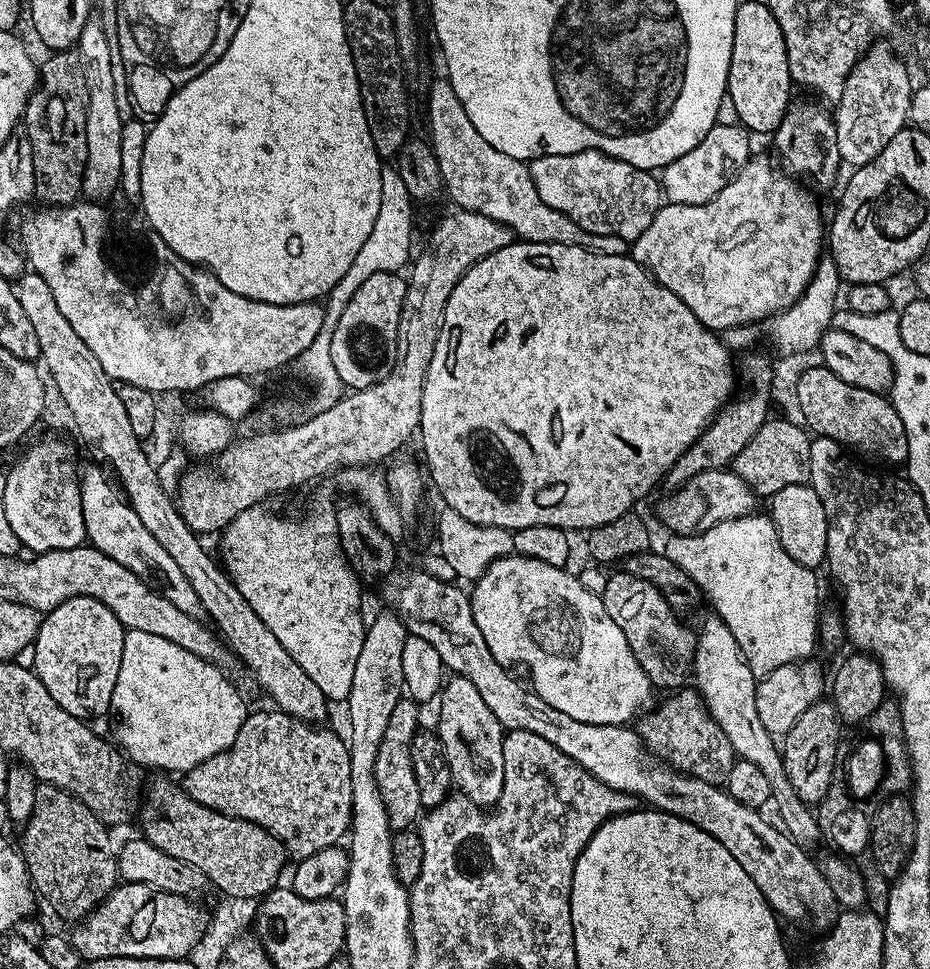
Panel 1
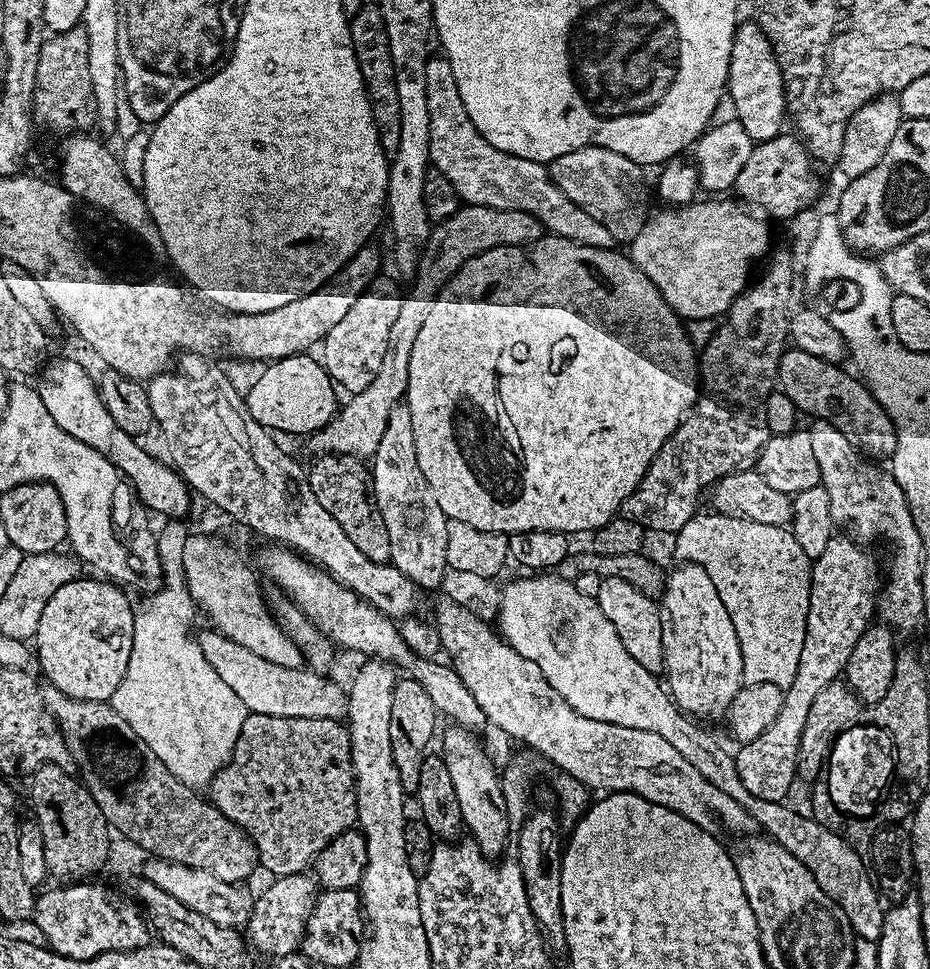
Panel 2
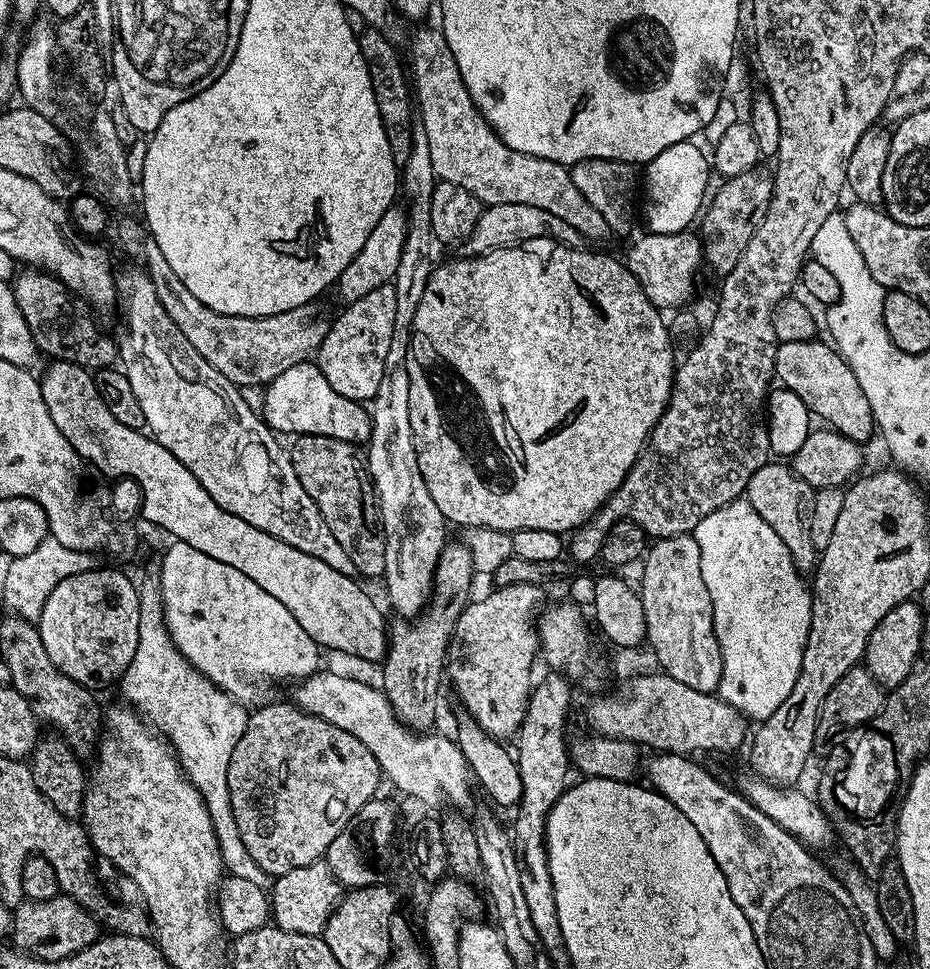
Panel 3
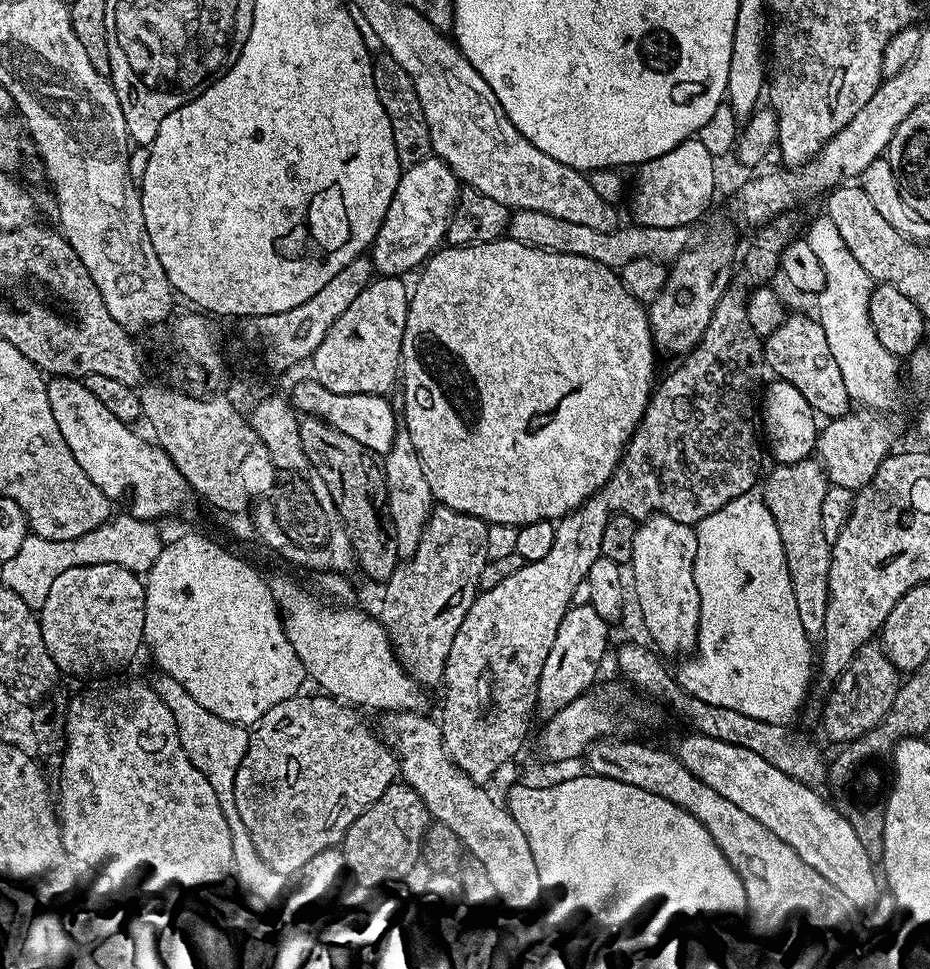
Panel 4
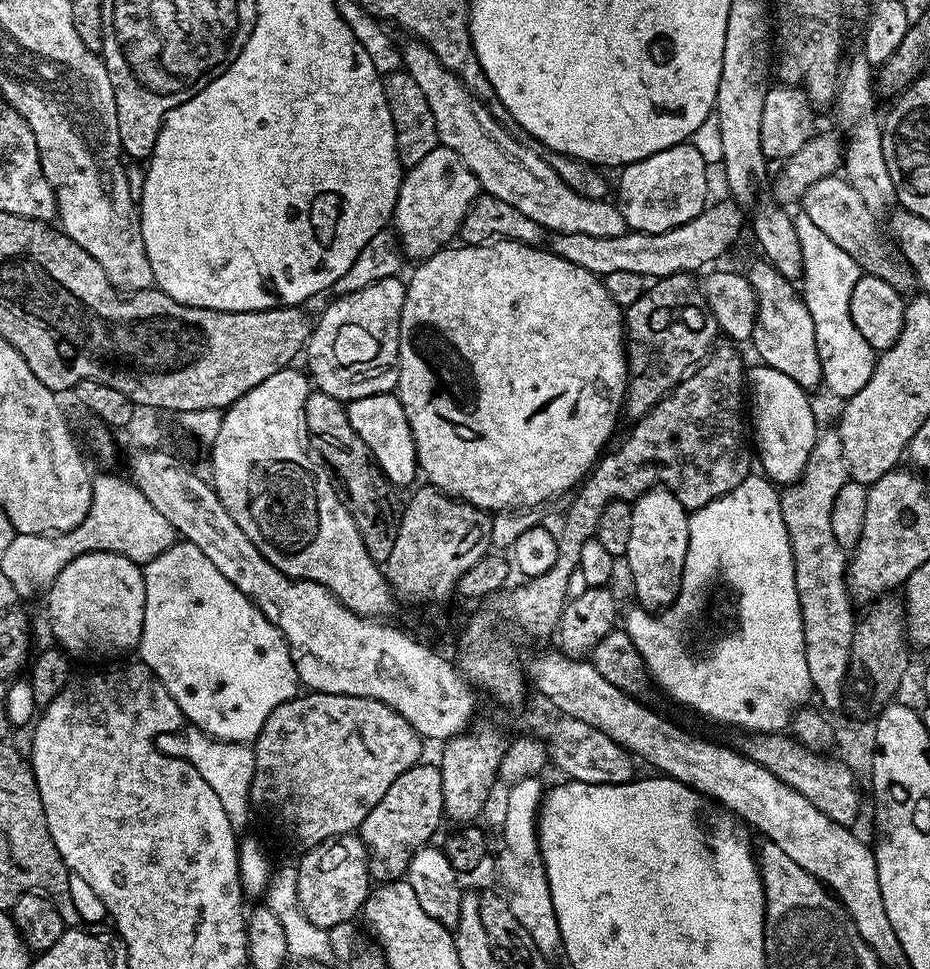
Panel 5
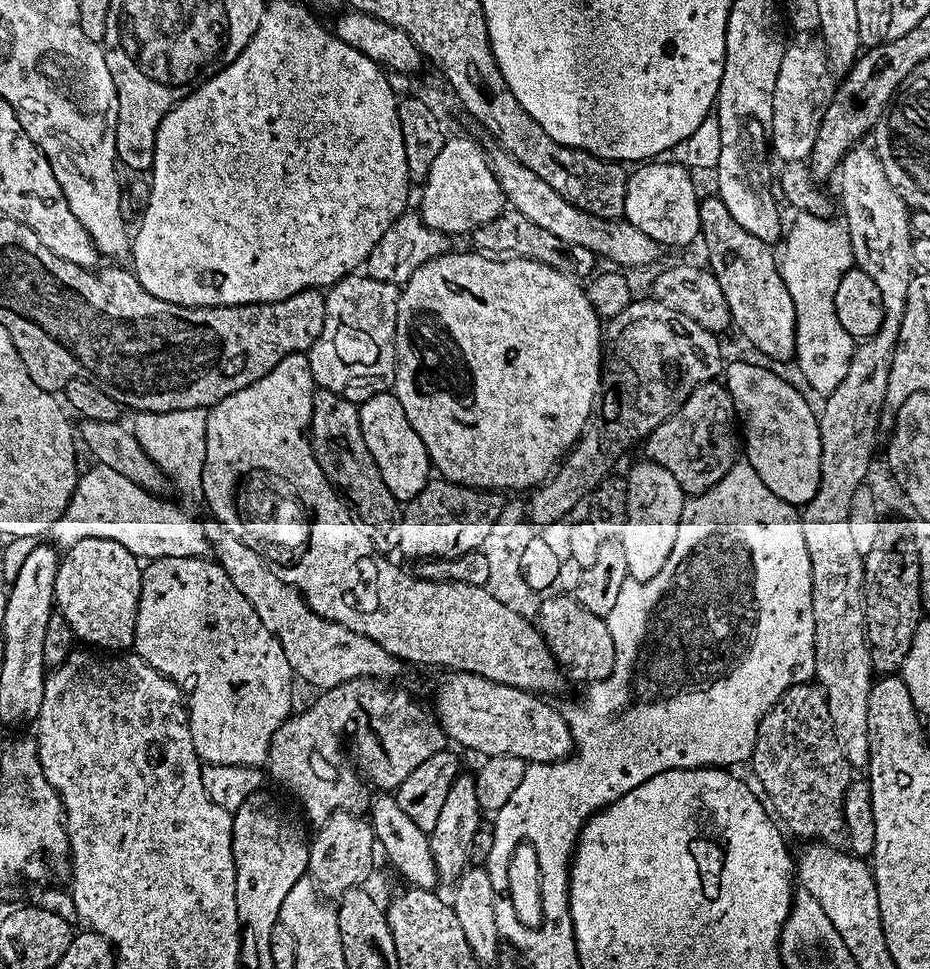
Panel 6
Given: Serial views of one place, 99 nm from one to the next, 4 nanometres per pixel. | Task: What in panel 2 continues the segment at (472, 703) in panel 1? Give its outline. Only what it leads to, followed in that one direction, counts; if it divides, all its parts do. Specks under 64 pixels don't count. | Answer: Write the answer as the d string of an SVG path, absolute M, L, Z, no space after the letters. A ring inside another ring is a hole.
M459 726L450 728L444 736L442 755L446 762L446 770L450 770L450 779L454 782L454 794L458 794L458 806L464 819L464 827L467 835L484 851L485 856L496 858L496 855L510 844L510 817L501 773L498 768L496 772L475 731Z

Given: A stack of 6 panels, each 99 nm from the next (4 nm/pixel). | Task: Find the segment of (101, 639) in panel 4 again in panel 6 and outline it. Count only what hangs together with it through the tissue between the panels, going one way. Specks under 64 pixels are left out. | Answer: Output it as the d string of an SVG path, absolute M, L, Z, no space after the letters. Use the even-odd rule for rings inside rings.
M82 538L82 542L78 542L73 548L67 549L67 551L63 553L59 568L56 569L55 607L66 618L66 622L70 622L70 630L73 632L75 639L80 642L85 640L85 642L88 643L85 645L91 646L96 650L107 650L112 654L120 654L125 650L131 649L136 642L136 615L138 614L138 606L140 605L141 575L142 568L138 563L138 557L130 550L126 550L126 546L118 546L118 542L110 542L106 538Z

